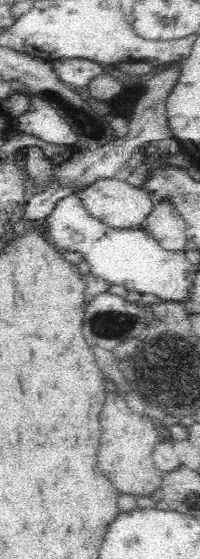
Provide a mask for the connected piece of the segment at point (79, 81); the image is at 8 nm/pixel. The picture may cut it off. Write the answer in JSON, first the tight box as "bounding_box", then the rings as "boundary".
{"bounding_box":[51,59,106,91],"boundary":[[[58,59],[51,62],[56,75],[69,87],[85,91],[88,83],[106,72],[106,67],[90,61],[78,59]]]}

